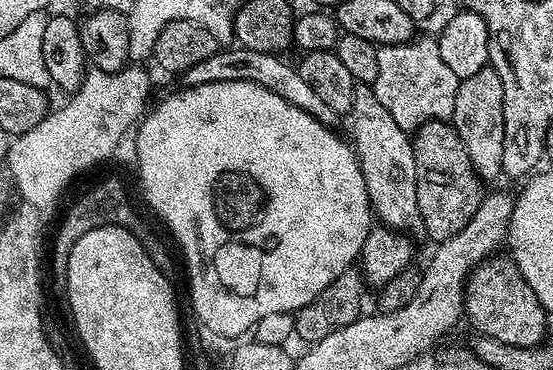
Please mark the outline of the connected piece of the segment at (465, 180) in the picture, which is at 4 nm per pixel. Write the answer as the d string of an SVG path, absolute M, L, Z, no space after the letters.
M433 119L413 132L412 142L416 157L416 205L422 218L421 230L437 245L448 241L448 237L456 237L468 221L480 209L484 198L483 180L479 179L472 165L472 157L468 157L468 149L464 149L464 141L460 141L460 133L453 122L445 119Z

